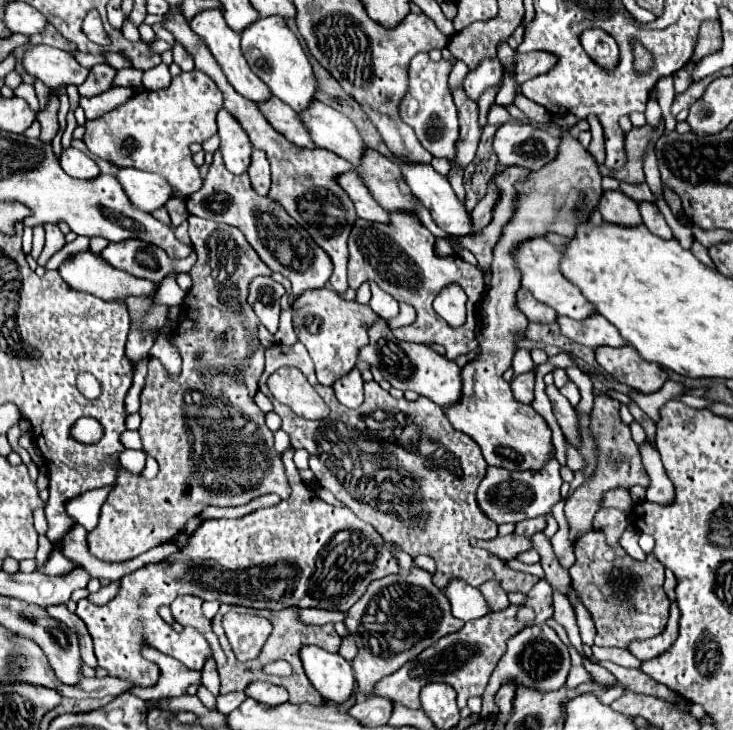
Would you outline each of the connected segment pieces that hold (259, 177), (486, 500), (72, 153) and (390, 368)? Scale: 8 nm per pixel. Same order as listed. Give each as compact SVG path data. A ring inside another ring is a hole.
M252 149L252 163L248 167L248 175L254 191L258 195L266 195L270 189L270 163L264 151Z
M552 449L550 459L544 463L540 471L508 471L504 467L488 467L482 483L478 485L476 499L478 507L484 511L488 519L494 523L518 523L530 517L540 517L550 513L552 505L560 499L562 477L558 473L560 463L556 461L556 451Z
M74 147L62 149L60 163L64 165L68 175L78 177L78 179L92 179L100 173L100 167L96 165L96 161L86 157L80 149L74 149Z
M376 321L368 333L370 343L360 349L360 361L374 365L371 372L376 382L379 383L384 377L386 381L390 381L392 387L402 391L412 389L418 395L432 399L436 405L452 405L460 399L460 367L454 361L436 353L428 345L398 341L386 321Z

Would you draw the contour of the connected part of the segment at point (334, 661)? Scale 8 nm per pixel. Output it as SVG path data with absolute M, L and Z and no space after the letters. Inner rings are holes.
M304 645L300 659L310 683L326 701L342 703L354 689L354 671L340 653L324 651L316 645Z

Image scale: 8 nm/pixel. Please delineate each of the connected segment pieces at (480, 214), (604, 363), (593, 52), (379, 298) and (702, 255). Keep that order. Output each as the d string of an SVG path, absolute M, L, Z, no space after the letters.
M490 183L486 197L470 213L472 231L480 231L480 229L484 229L484 225L488 225L488 221L492 219L492 205L496 205L496 201L498 201L498 193L496 193L496 189L492 189L492 183Z
M630 345L624 347L598 347L596 351L597 370L600 367L610 373L618 383L626 383L640 393L654 393L658 391L664 381L668 379L666 369L656 363L642 361L642 357Z
M600 29L584 31L582 47L604 71L612 71L618 67L618 45L606 31Z
M369 281L369 283L372 293L370 307L372 307L382 319L392 319L392 317L396 317L396 315L398 315L398 301L396 301L392 295L380 291L380 287L376 287L376 283L373 281Z
M696 243L696 245L692 245L692 253L706 265L706 267L710 267L710 269L716 269L716 265L714 265L714 261L710 259L710 255L708 255L708 249L704 247L704 245L700 245L700 243Z

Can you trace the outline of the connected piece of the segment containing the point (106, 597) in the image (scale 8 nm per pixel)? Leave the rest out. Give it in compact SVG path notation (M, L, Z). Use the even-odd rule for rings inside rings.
M118 581L116 583L110 583L106 587L100 587L100 591L89 594L87 599L93 604L105 605L116 595L116 589L118 589Z

